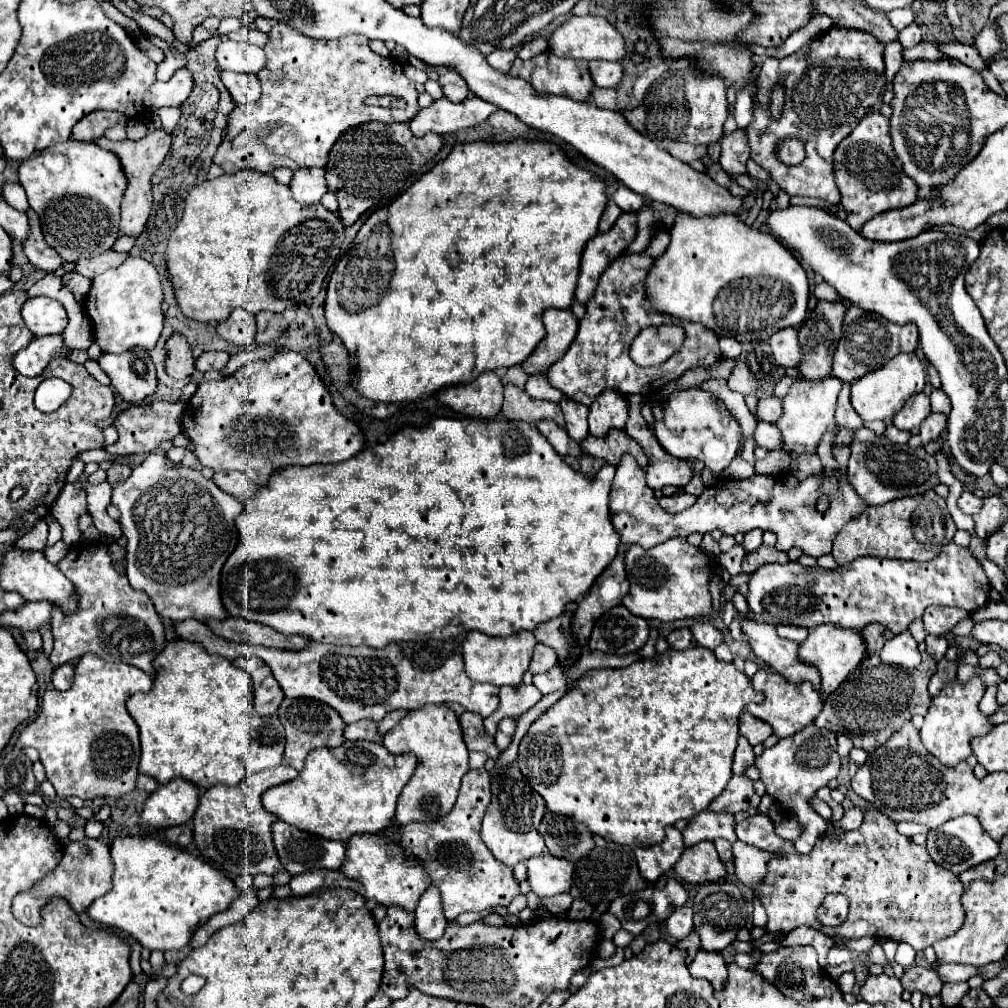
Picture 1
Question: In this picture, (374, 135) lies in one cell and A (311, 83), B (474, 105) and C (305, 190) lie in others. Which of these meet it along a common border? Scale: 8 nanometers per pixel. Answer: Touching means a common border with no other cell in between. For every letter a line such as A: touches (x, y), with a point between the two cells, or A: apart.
A: touches (359, 126)
B: touches (425, 134)
C: touches (325, 180)

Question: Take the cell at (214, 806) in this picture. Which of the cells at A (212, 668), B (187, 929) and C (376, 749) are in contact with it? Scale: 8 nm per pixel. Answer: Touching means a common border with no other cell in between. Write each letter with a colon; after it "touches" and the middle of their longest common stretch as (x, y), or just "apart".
A: touches (223, 783)
B: touches (217, 867)
C: touches (272, 787)

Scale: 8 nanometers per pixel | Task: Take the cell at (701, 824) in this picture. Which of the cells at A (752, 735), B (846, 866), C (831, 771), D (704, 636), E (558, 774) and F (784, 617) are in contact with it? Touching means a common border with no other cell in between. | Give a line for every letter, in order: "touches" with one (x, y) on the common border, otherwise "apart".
A: apart
B: touches (735, 832)
C: apart
D: apart
E: touches (698, 813)
F: apart

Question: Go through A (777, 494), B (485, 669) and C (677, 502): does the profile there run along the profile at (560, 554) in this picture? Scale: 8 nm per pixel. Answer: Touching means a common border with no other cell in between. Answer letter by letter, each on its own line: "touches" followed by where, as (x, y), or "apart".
A: touches (609, 510)
B: touches (496, 636)
C: apart

